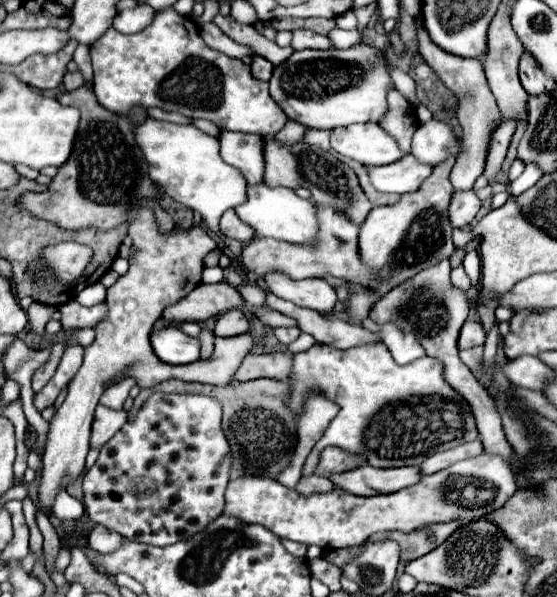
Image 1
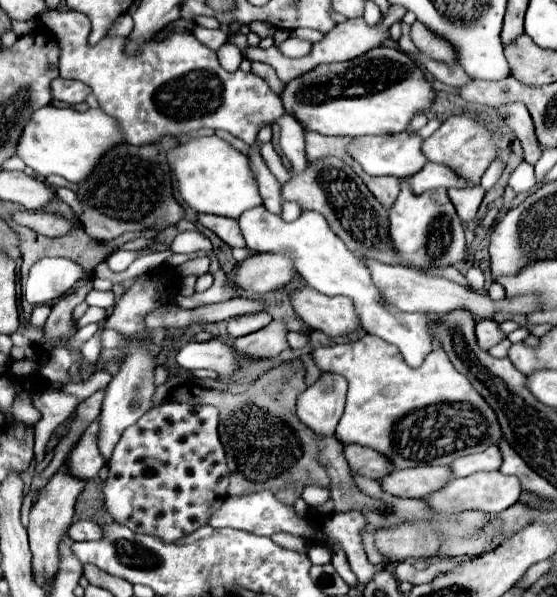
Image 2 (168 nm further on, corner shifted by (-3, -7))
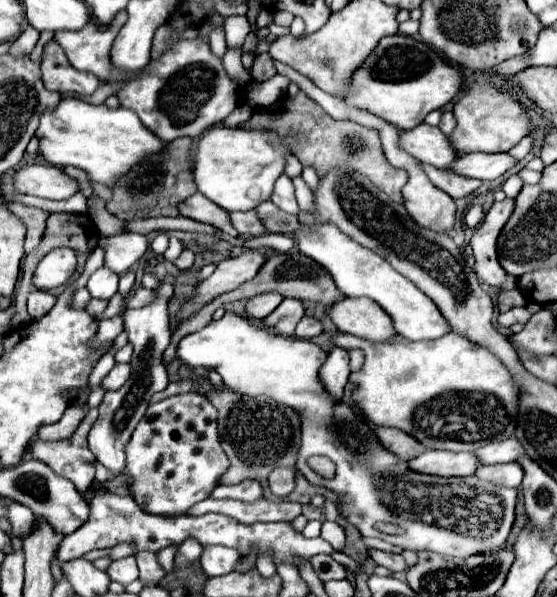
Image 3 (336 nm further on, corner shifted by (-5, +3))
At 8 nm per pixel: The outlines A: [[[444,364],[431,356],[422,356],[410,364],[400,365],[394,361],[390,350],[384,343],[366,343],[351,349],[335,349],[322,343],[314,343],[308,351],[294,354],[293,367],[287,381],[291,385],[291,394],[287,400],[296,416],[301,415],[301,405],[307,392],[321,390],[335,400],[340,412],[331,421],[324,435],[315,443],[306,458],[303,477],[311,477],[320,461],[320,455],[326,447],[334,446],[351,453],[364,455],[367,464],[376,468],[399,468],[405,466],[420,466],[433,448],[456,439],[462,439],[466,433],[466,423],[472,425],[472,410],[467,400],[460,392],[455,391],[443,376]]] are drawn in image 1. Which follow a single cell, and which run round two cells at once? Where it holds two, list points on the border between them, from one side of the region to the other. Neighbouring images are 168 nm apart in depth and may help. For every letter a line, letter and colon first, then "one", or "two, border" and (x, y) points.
A: one

